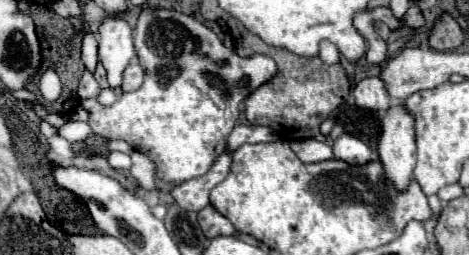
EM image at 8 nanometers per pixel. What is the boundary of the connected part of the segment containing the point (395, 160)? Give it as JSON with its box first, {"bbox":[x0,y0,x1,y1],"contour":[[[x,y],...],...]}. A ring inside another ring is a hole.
{"bbox":[378,103,416,191],"contour":[[[402,103],[392,105],[382,121],[382,137],[378,141],[378,155],[386,177],[398,191],[404,191],[412,179],[416,165],[416,119]]]}

